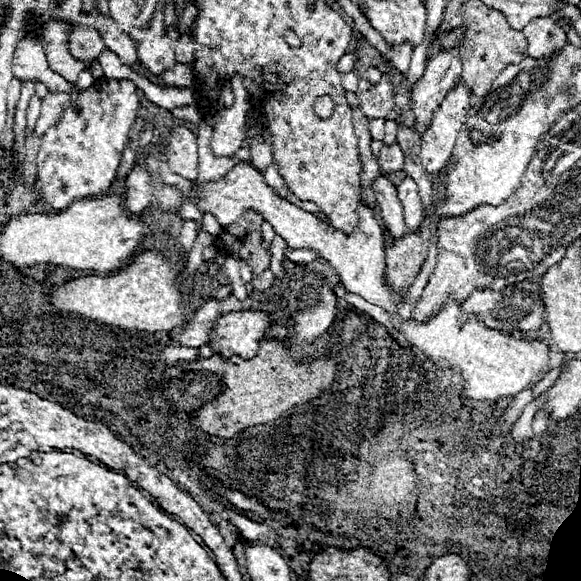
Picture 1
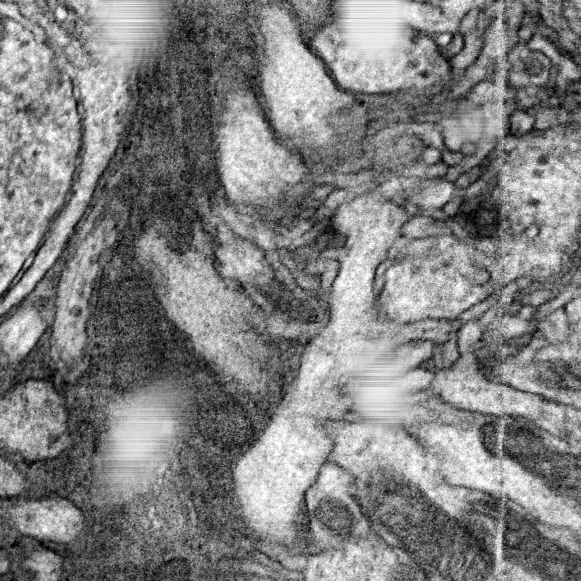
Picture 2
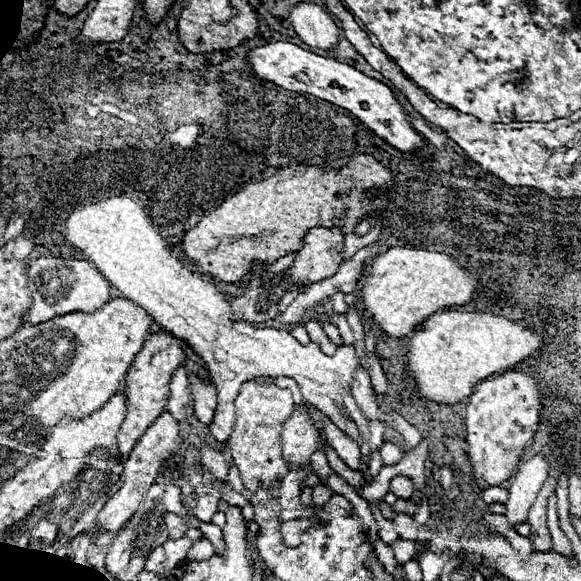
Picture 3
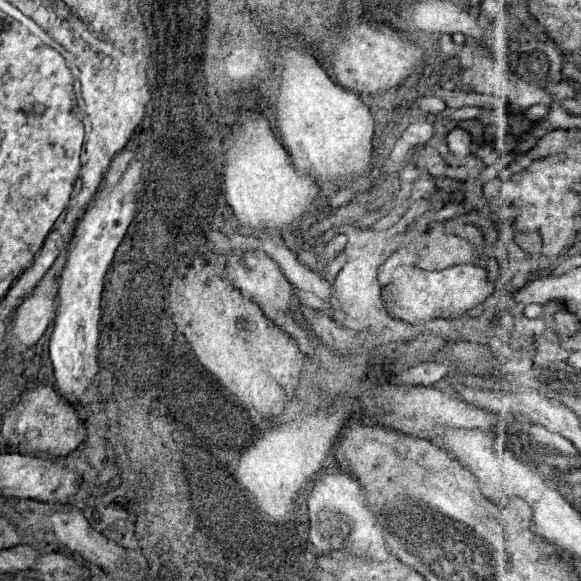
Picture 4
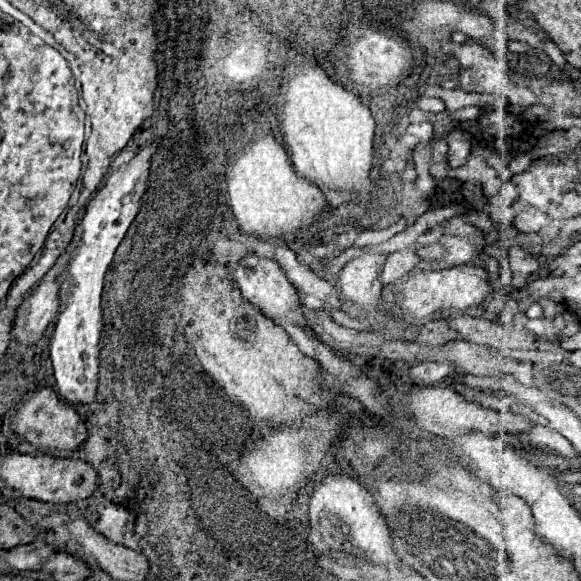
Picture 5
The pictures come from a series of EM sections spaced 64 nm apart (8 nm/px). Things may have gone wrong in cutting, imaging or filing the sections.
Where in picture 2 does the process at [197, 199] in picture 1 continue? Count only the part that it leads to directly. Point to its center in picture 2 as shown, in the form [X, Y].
[270, 482]

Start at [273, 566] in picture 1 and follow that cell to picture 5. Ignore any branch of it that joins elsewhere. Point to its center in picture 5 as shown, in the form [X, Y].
[44, 304]

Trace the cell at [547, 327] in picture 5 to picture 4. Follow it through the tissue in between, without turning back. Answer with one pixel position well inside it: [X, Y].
[526, 327]

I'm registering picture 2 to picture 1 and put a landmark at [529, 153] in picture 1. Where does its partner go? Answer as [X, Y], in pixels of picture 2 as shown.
[484, 486]

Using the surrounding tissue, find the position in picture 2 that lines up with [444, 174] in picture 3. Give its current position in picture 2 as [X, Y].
[144, 166]

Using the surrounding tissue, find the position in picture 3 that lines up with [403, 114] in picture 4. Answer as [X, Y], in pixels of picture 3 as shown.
[439, 438]

